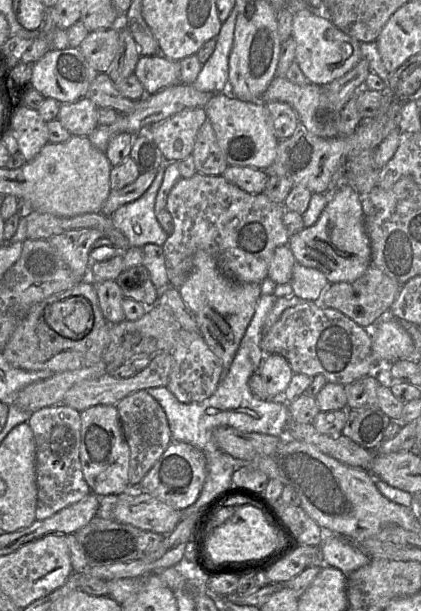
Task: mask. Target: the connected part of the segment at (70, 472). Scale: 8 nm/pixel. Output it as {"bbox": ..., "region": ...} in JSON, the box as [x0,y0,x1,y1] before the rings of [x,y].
{"bbox":[26,404,91,521],"region":[[[57,404],[32,413],[26,422],[35,438],[36,445],[36,521],[47,519],[60,510],[75,504],[91,493],[84,479],[80,463],[80,412]]]}

